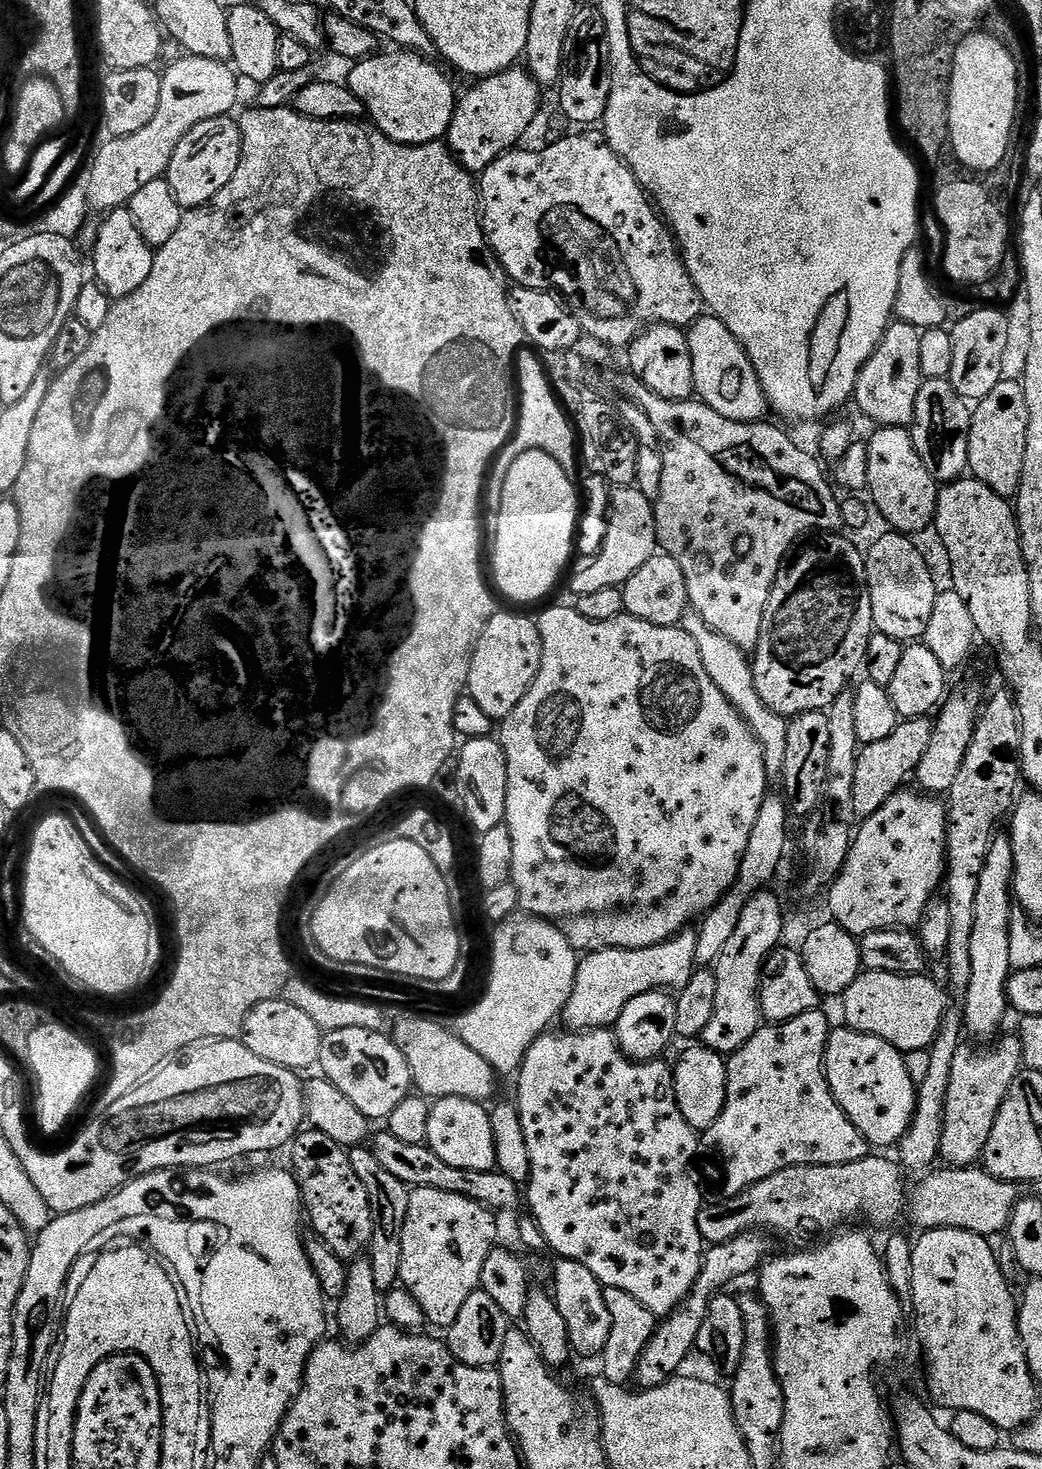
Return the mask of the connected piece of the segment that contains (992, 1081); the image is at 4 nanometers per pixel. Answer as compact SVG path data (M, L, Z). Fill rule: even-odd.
M1001 1035L999 1039L987 1046L968 1043L972 1042L961 1043L958 1054L954 1054L954 1067L950 1070L950 1090L946 1090L940 1160L948 1166L972 1166L983 1157L986 1142L990 1142L990 1130L994 1130L994 1122L998 1118L1000 1107L1004 1104L1014 1078L1022 1071L1024 1062L1024 1050L1019 1035Z

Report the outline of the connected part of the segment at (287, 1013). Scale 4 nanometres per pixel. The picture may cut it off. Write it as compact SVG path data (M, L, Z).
M277 998L254 1006L250 1014L246 1014L242 1042L252 1053L258 1054L258 1058L266 1058L266 1062L274 1062L274 1066L282 1066L300 1074L303 1068L311 1064L313 1067L319 1061L322 1033L314 1018L298 1010L298 1006L290 1006L290 1002Z

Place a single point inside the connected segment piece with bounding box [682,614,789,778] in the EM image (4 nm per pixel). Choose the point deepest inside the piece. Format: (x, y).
(730, 668)

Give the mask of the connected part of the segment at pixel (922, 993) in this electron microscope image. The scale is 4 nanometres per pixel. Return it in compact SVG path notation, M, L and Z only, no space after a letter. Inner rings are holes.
M861 971L860 976L854 978L854 982L850 982L850 986L843 994L843 1023L862 1034L874 1034L874 1038L882 1038L886 1042L890 1042L890 1046L894 1046L899 1052L905 1054L931 1049L932 1044L938 1038L942 1018L950 1003L949 993L941 985L940 988L928 977L928 974L899 976L885 972Z

